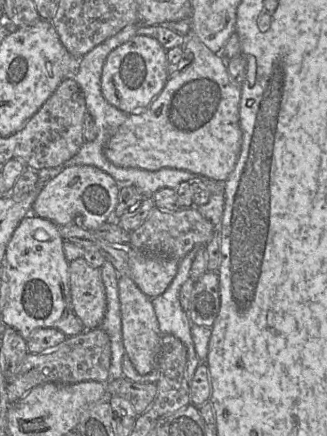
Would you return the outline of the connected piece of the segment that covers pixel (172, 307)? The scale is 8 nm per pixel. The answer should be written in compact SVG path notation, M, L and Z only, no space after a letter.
M191 252L179 261L177 273L169 287L161 295L151 298L162 335L178 338L187 351L185 379L192 380L201 361L195 351L191 334L191 322L181 306L179 292L182 284L189 278L194 253Z

